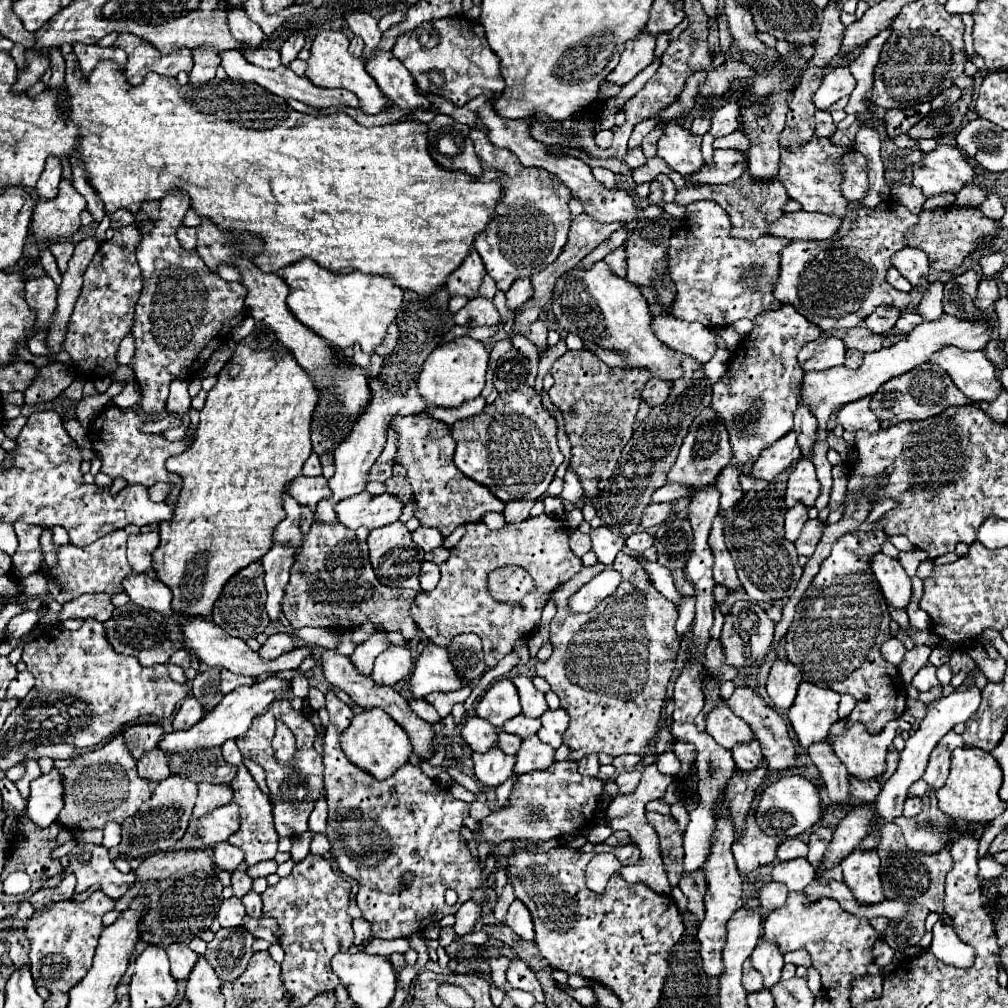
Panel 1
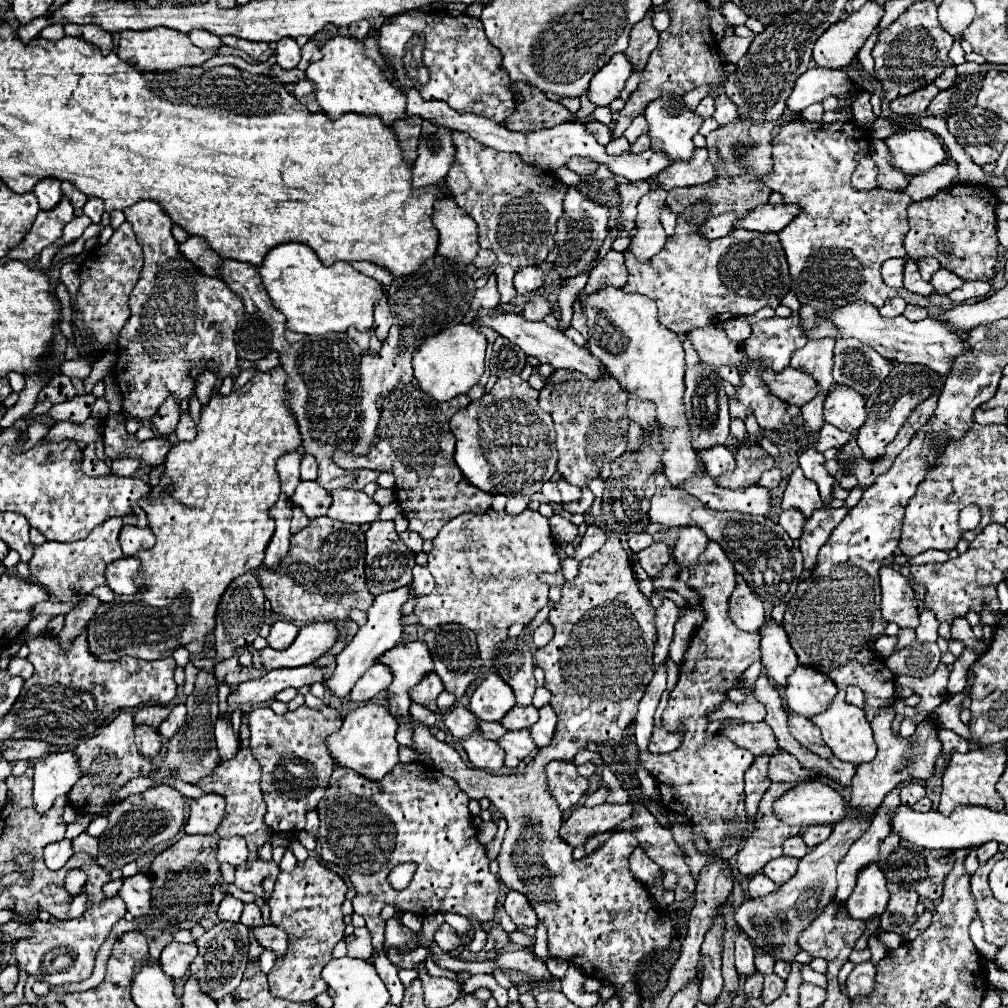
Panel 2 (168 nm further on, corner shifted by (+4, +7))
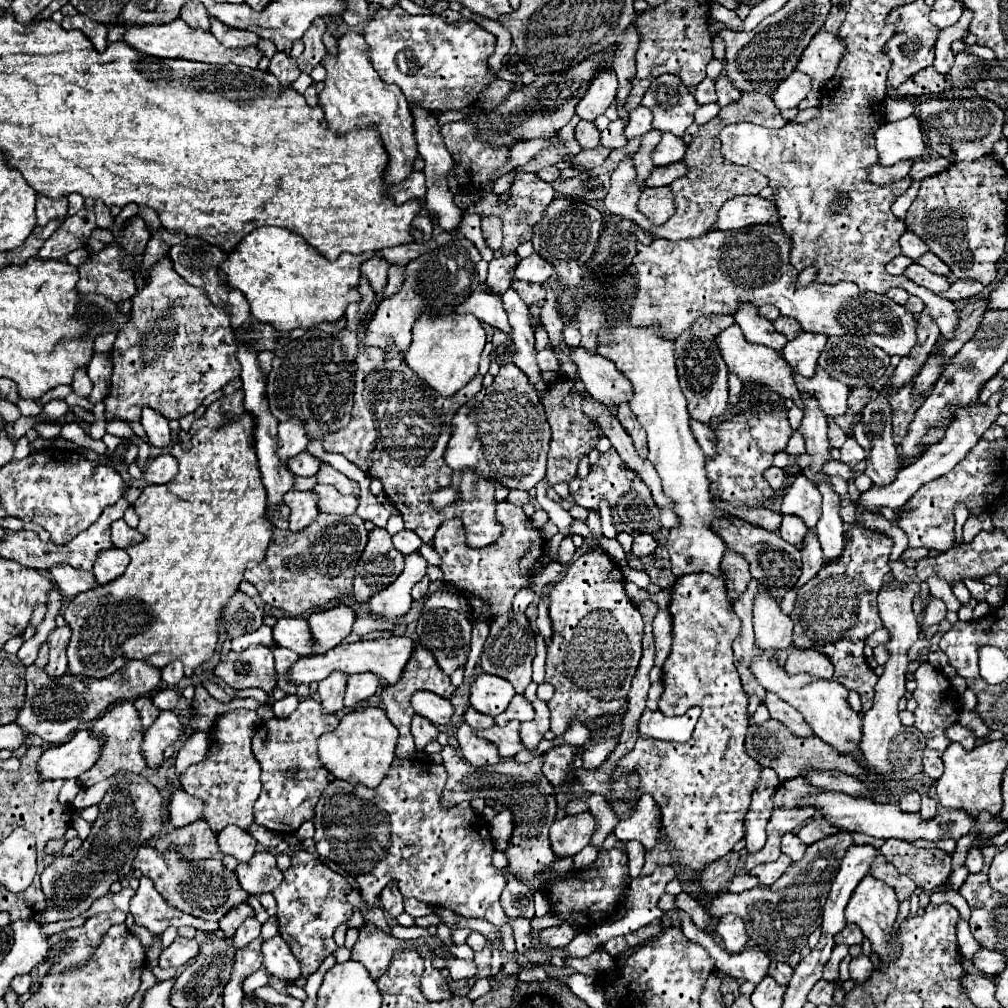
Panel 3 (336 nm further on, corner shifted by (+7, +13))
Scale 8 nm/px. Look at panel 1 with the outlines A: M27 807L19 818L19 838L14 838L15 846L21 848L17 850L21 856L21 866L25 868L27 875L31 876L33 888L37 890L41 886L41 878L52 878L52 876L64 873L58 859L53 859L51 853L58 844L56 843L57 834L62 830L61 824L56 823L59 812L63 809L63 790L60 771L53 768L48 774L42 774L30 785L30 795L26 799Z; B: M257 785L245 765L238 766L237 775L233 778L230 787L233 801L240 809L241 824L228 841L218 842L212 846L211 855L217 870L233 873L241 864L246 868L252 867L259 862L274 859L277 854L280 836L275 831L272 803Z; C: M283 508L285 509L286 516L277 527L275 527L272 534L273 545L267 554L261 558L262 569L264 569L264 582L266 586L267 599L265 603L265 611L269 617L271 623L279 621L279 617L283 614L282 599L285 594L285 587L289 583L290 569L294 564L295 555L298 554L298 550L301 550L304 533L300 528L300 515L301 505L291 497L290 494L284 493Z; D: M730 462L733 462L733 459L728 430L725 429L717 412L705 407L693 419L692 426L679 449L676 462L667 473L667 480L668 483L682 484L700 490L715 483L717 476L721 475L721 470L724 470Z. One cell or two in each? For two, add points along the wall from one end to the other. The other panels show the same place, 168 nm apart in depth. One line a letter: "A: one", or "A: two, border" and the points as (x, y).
A: two, border (24, 812), (40, 827), (47, 828), (55, 823)
B: two, border (227, 841), (235, 845), (242, 852), (243, 863)
C: two, border (273, 545), (288, 545), (294, 555)
D: one

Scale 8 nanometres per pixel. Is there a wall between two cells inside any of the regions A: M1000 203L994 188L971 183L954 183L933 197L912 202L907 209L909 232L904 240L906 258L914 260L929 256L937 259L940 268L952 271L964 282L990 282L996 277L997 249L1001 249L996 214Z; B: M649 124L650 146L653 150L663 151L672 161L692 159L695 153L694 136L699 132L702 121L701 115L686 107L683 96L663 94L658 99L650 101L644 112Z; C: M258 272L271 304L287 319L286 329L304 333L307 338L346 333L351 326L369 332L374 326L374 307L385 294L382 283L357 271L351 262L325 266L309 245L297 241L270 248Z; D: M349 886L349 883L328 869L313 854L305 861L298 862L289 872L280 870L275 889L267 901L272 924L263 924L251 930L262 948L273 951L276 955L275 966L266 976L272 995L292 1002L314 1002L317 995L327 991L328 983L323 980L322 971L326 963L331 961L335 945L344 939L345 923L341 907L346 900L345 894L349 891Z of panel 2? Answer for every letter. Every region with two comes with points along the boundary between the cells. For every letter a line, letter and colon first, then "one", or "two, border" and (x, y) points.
A: one
B: one
C: one
D: two, border (271, 924), (279, 926), (287, 936), (285, 953), (276, 960)

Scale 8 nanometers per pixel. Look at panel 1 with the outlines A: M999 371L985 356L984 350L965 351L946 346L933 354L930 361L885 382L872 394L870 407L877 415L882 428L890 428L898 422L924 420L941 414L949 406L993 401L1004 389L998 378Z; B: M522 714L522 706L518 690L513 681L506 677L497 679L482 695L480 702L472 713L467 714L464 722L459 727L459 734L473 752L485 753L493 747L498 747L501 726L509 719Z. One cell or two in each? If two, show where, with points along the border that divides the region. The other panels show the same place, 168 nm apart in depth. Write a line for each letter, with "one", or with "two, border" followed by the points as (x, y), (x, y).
A: two, border (929, 361), (936, 363), (970, 402)
B: two, border (472, 713), (484, 718), (498, 730)

